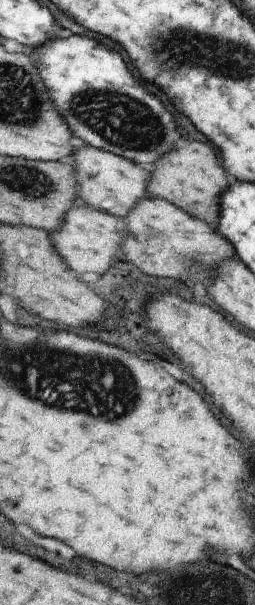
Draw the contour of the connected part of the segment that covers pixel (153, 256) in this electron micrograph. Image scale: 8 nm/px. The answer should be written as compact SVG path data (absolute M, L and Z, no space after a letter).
M145 196L123 220L127 235L120 247L121 255L147 276L172 278L181 284L190 280L195 288L207 292L212 273L220 263L235 258L233 246L218 234L214 226L192 218L161 198Z

